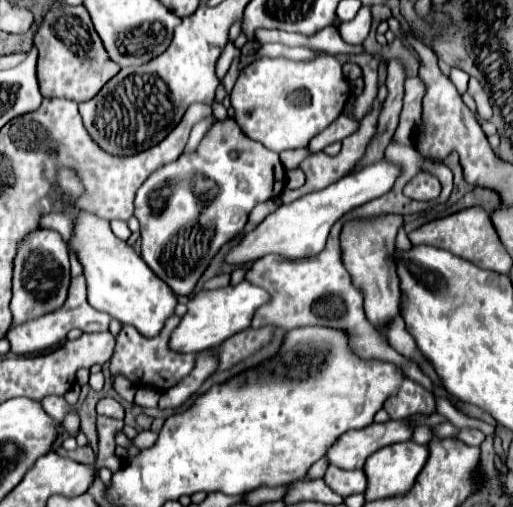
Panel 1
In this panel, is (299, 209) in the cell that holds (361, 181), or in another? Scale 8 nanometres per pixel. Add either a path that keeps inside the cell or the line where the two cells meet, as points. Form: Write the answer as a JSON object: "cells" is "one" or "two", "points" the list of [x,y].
{"cells":"one","points":[[357,188],[313,206]]}

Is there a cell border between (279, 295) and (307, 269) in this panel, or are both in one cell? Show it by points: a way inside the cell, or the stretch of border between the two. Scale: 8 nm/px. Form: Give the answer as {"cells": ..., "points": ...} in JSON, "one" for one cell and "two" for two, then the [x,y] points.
{"cells":"one","points":[[295,279]]}

